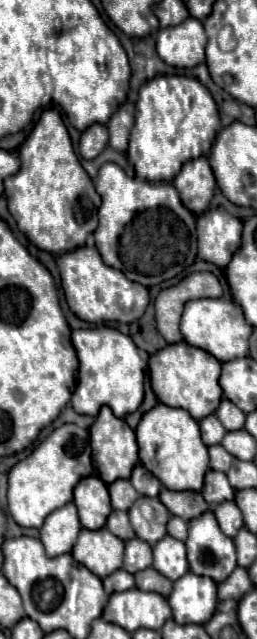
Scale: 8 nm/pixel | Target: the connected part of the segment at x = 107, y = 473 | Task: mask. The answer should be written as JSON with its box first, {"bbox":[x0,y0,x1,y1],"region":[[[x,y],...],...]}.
{"bbox":[90,407,138,483],"region":[[[102,407],[98,417],[94,419],[90,427],[90,445],[92,445],[92,461],[96,467],[98,477],[104,483],[114,483],[116,479],[128,479],[134,465],[138,463],[138,447],[136,447],[136,435],[134,429],[120,417],[112,413],[110,407]]]}

